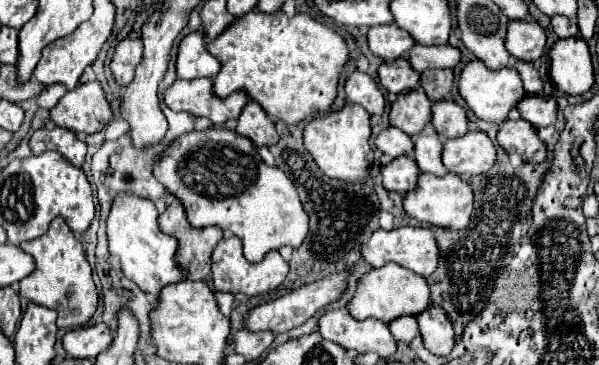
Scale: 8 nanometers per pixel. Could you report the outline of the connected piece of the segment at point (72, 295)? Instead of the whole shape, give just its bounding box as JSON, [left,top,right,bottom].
[18,217,98,329]

